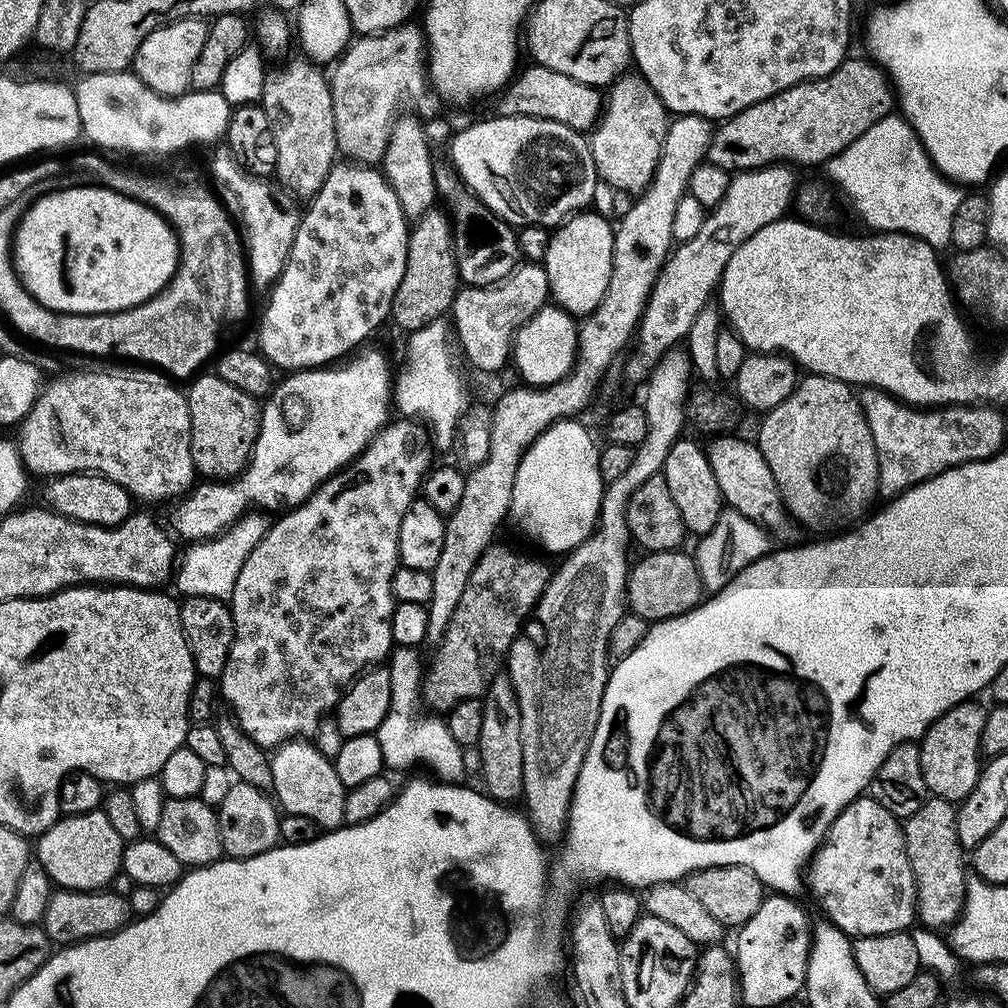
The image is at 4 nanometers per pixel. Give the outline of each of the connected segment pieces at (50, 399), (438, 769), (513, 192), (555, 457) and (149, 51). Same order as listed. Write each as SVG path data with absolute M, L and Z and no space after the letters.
M120 366L113 372L68 372L57 380L52 380L43 385L40 395L36 398L35 406L28 411L22 423L19 425L20 440L18 439L18 451L25 469L33 477L55 478L66 476L70 472L90 472L105 476L115 484L123 486L127 492L131 492L137 501L140 500L172 500L183 497L192 491L198 480L198 473L192 455L190 454L190 410L188 409L188 397L183 391L175 388L167 375L156 370L145 370L140 366Z
M393 647L390 657L390 711L376 728L375 736L378 746L382 746L382 758L385 769L397 768L404 772L415 764L425 764L431 775L441 782L460 782L465 779L463 766L465 749L450 738L447 723L439 715L420 716L422 709L422 668L420 672L420 656L416 648Z
M492 114L489 120L480 120L459 132L460 129L447 145L452 155L451 167L456 169L461 183L507 224L516 226L523 221L525 225L540 225L543 229L552 230L563 224L568 217L585 211L591 205L588 203L596 196L598 177L587 139L562 122L533 116Z
M569 418L566 420L559 420L559 422L551 424L542 435L539 436L524 452L521 456L518 472L514 478L514 491L511 495L511 510L509 515L511 519L515 520L517 526L538 545L542 546L546 551L552 554L558 554L557 556L567 554L573 549L578 547L588 536L592 533L593 529L599 523L601 498L604 495L604 489L606 487L601 475L598 471L598 458L600 457L599 445L595 444L591 434L587 428L580 424L579 419Z
M188 16L185 20L173 20L154 29L138 46L136 57L130 65L138 79L160 96L176 97L189 91L192 82L192 67L206 46L209 21L198 16Z

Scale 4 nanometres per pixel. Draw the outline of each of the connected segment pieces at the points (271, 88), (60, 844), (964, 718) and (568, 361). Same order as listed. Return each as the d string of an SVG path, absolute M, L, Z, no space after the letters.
M308 58L292 60L277 72L269 71L264 82L262 107L268 119L270 148L276 153L275 179L285 184L287 191L297 198L311 198L322 190L322 182L337 163L336 127L332 109L332 85L329 77L320 73L321 65Z
M104 811L83 812L77 816L64 814L35 841L34 860L43 866L56 888L98 892L107 889L122 871L125 847L125 840L110 826L110 818L106 818Z
M975 699L963 700L956 704L946 714L942 714L931 726L929 726L918 743L920 745L920 757L922 758L922 778L926 778L926 786L929 793L943 800L959 802L974 790L982 771L982 753L980 743L982 742L982 726L986 726L988 708L985 705L976 704Z
M545 306L521 324L516 330L510 345L510 360L516 363L525 385L544 388L547 384L558 382L566 373L571 372L576 363L576 338L578 324L572 313L559 306Z

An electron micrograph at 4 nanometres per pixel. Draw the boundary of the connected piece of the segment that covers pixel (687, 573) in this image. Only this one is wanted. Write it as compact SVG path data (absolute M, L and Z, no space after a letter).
M684 550L650 552L631 565L628 574L626 604L631 615L641 616L649 622L669 620L686 614L702 600L702 585L695 559Z

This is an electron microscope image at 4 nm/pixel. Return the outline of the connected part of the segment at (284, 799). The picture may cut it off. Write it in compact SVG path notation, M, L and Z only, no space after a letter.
M304 738L290 740L275 749L270 759L271 791L285 813L302 814L302 818L314 818L314 822L318 822L324 830L335 830L344 824L344 783L338 778L335 763L329 757L323 756L315 743Z

